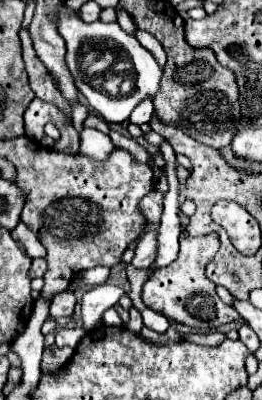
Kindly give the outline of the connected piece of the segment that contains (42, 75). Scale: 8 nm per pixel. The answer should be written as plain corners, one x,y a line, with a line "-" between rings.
21,29
19,37
21,37
21,43
23,43
23,61
25,61
25,67
27,67
27,73
29,73
29,83
31,83
31,89
35,91
35,97
39,97
39,99
43,99
47,103
53,103
67,117
71,117
71,107
65,105
65,99
57,91
49,69
45,69
43,61
37,57
37,53
33,49
29,29

